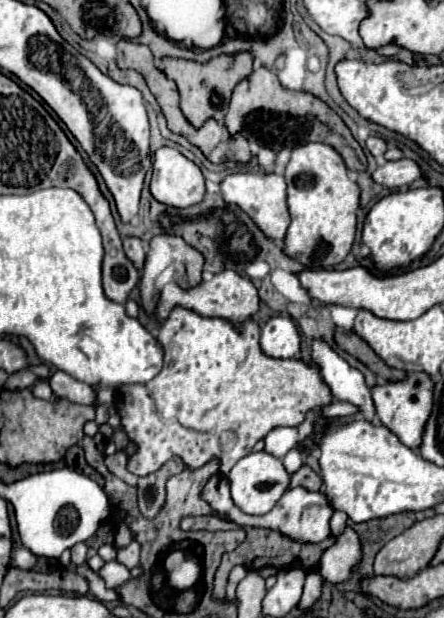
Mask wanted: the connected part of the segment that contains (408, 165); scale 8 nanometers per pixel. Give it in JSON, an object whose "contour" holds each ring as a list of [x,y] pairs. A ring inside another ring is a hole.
{"contour":[[[401,158],[397,162],[385,162],[383,166],[379,166],[371,174],[371,180],[385,188],[403,188],[403,186],[409,186],[419,176],[421,176],[419,166],[413,160]]]}

